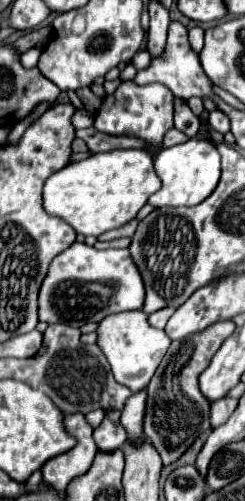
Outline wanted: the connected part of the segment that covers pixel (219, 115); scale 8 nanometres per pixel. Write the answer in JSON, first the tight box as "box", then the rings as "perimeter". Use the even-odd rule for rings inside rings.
{"box":[207,110,229,134],"perimeter":[[[213,110],[207,120],[209,120],[209,124],[211,124],[213,130],[217,130],[221,134],[227,134],[229,132],[229,118],[221,110]]]}

